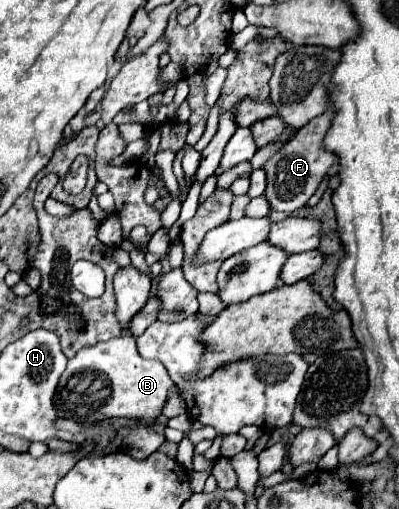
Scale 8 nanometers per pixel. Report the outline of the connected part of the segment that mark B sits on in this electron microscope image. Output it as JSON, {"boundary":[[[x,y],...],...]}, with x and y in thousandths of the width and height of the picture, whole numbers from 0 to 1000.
{"boundary":[[[301,658],[281,670],[211,682],[185,705],[170,709],[170,721],[140,764],[135,796],[150,819],[180,823],[206,839],[286,819],[371,831],[396,823],[426,780],[426,768],[436,768],[436,752],[411,717],[401,709],[371,709],[351,701],[336,662]]]}

